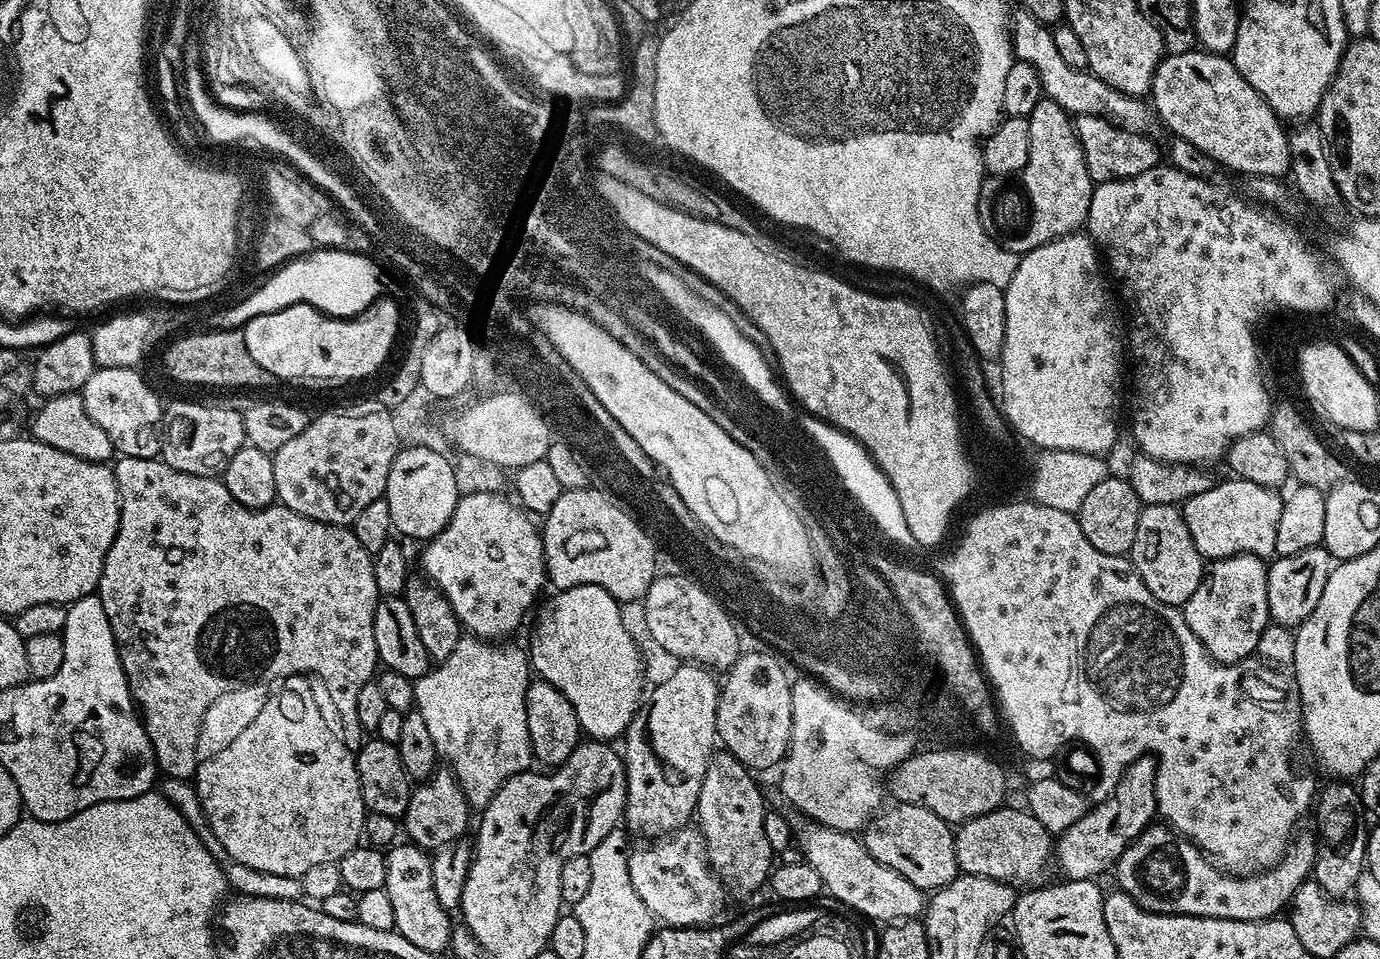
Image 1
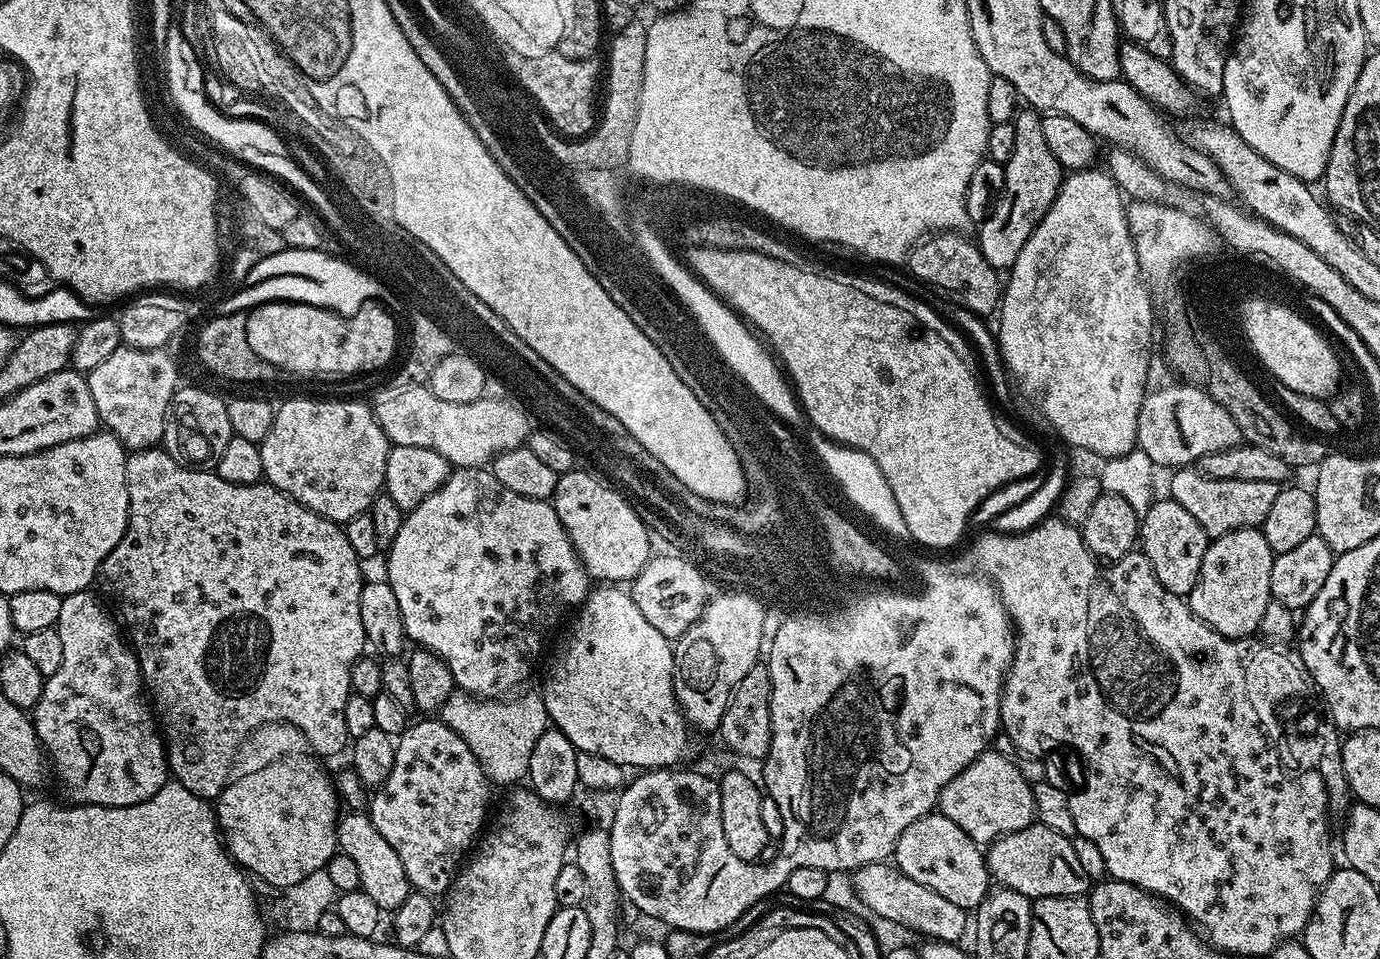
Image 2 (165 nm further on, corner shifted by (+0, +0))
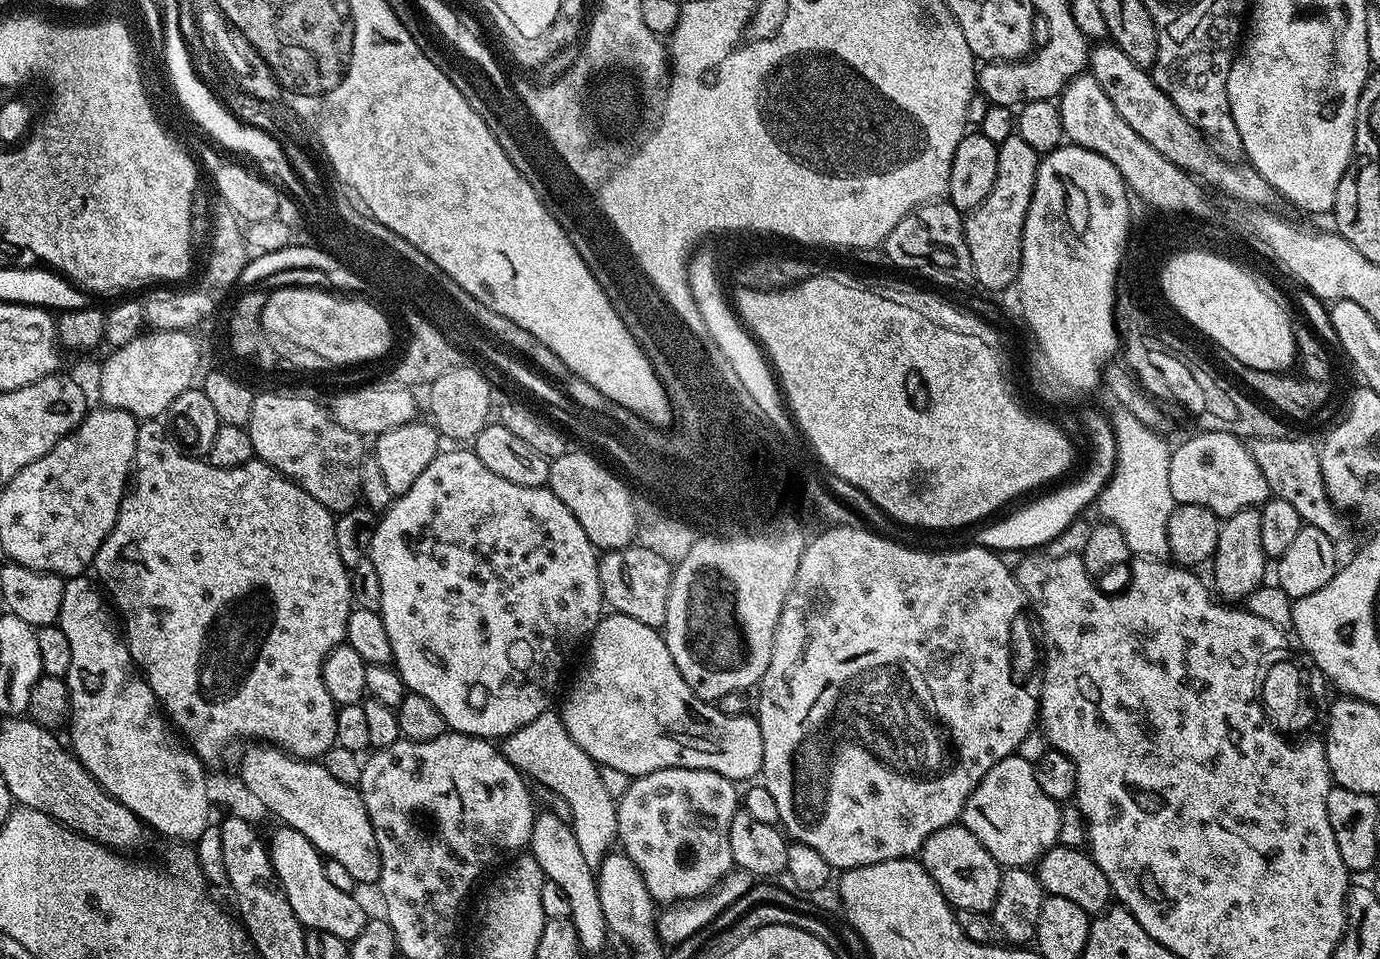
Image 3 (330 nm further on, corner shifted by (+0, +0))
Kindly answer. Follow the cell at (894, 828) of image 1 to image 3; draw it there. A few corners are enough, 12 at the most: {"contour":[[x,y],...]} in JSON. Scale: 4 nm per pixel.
{"contour":[[964,828],[918,859],[953,909],[991,913],[1002,868]]}

